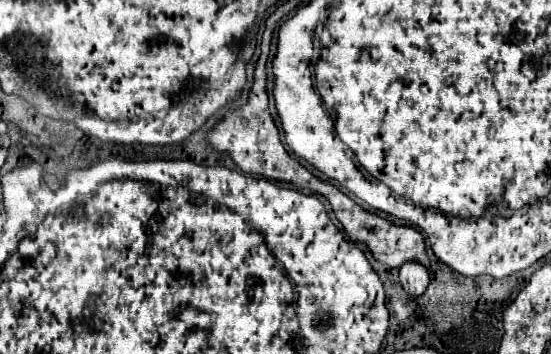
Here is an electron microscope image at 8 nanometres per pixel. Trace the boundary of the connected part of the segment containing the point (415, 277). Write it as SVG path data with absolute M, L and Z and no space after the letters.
M406 261L402 267L400 267L400 283L402 287L408 291L408 295L412 297L418 297L426 291L428 287L428 267L418 263L418 261Z

